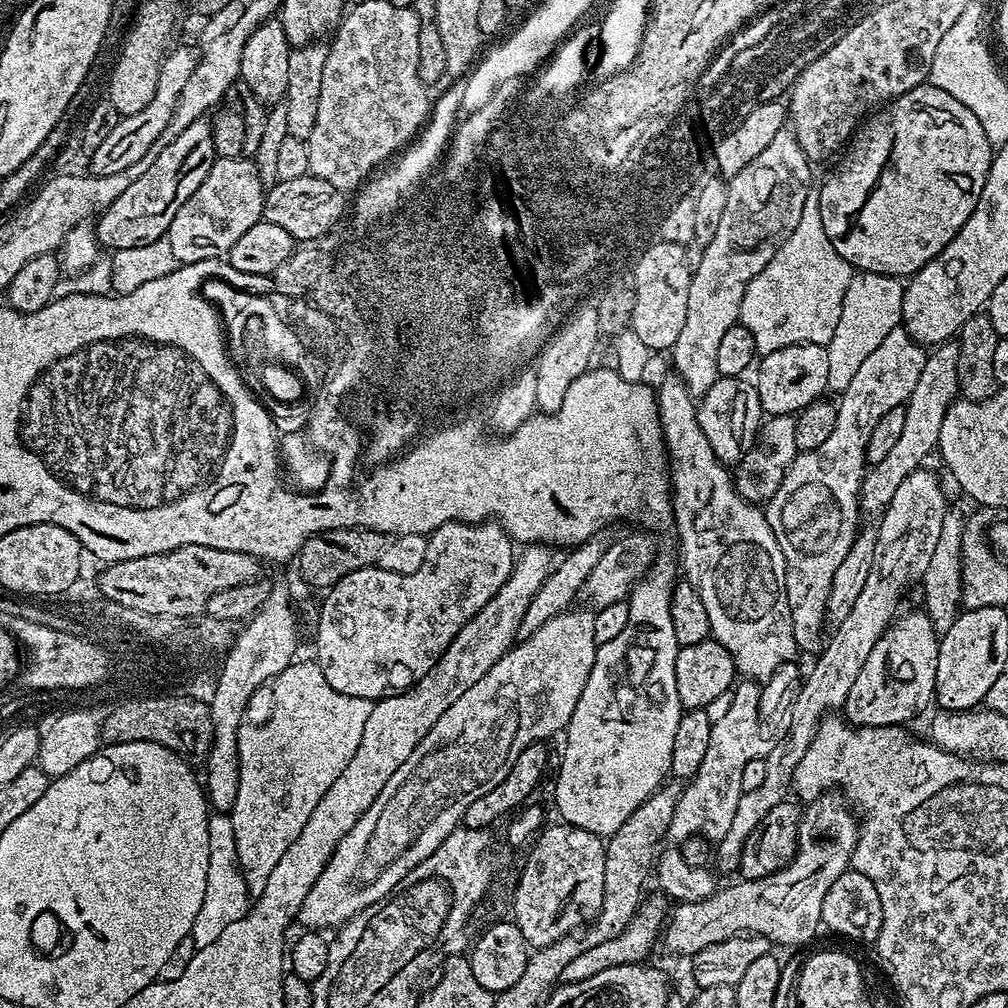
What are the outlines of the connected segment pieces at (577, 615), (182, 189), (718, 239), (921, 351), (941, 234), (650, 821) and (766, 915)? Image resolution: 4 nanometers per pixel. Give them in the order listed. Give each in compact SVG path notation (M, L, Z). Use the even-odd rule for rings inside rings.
M569 610L550 618L538 626L532 636L525 636L513 643L508 653L494 662L487 674L478 678L478 682L474 682L474 686L470 686L470 690L466 690L466 694L462 694L462 698L458 698L458 702L454 702L454 706L450 706L450 710L434 722L426 738L414 746L410 758L406 758L406 762L394 770L390 782L382 786L382 794L374 798L370 810L361 814L350 834L338 842L330 862L300 907L298 920L304 923L305 929L339 929L346 921L366 910L366 906L391 896L403 885L406 874L410 874L418 862L430 858L430 854L442 846L444 839L455 828L461 827L466 806L470 806L470 802L478 802L482 794L494 790L494 786L506 778L518 754L522 754L526 746L547 741L547 736L555 732L563 733L567 729L578 706L578 698L582 698L586 678L590 678L598 647L594 642L593 613L576 611Z
M202 119L186 126L170 146L156 153L150 170L146 170L146 174L142 174L142 178L138 178L138 182L134 182L117 201L110 202L108 209L99 217L95 230L101 245L105 249L119 250L165 239L170 222L174 222L174 214L178 214L178 210L182 210L182 202L202 186L217 158L211 123Z
M794 142L772 143L736 176L726 184L726 206L719 219L718 230L714 238L702 248L700 261L695 261L690 282L690 298L686 298L686 322L682 325L682 334L678 334L678 342L670 349L675 375L688 388L694 398L704 396L706 390L718 379L716 363L718 362L718 345L730 326L737 324L740 318L742 298L746 286L770 262L776 251L786 242L786 238L794 230L798 218L802 214L802 206L810 195L808 188L808 167L810 161L804 151Z
M899 326L890 330L867 355L844 392L839 393L834 430L830 430L826 442L814 446L814 450L797 452L778 490L766 501L768 525L774 530L774 538L786 562L792 633L801 653L816 654L822 647L831 580L850 553L858 531L856 522L862 518L860 483L864 481L864 451L868 448L870 434L874 434L874 426L878 426L882 414L890 414L890 410L907 404L910 394L914 394L925 355L925 349L913 340L907 328Z
M932 83L919 84L914 90L891 101L890 106L881 107L875 114L869 115L847 145L843 153L844 161L821 182L818 195L822 230L826 232L826 238L830 238L830 246L834 246L834 250L838 250L838 254L846 258L846 262L852 265L853 269L897 278L911 278L919 268L930 263L956 237L966 218L970 218L970 214L980 201L982 186L986 182L986 174L992 165L993 155L994 145L988 140L986 130L983 129L981 122L978 122L978 118L974 118L974 114L970 114L970 110L962 106L962 102L950 98L950 94L934 87Z
M679 783L661 784L655 794L646 802L642 802L642 806L638 806L638 810L634 810L634 814L630 814L630 818L607 839L604 849L603 910L592 922L593 943L616 938L629 926L629 922L639 911L642 905L640 891L643 890L648 876L650 880L650 873L661 847L660 839L663 841L667 837L668 827L674 818L674 806L678 806L681 791Z
M829 790L816 800L807 801L800 814L800 825L796 838L796 852L791 862L782 870L757 880L741 879L740 884L732 884L729 888L717 887L708 900L696 903L677 903L662 928L662 946L668 952L677 952L680 956L691 958L697 956L706 946L726 942L730 938L747 934L764 936L773 945L776 944L808 944L822 928L822 902L826 898L826 890L838 882L843 872L849 871L856 839L860 837L857 817L846 803L839 791Z

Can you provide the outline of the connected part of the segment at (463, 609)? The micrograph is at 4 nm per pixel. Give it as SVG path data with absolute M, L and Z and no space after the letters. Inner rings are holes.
M444 524L437 532L428 536L426 558L422 561L422 567L415 574L390 574L390 570L382 570L378 566L373 566L354 570L354 574L346 574L346 578L342 578L327 589L325 596L328 597L325 598L324 605L320 608L320 621L316 624L316 656L314 656L314 660L319 664L326 682L330 682L330 686L334 686L334 690L338 690L340 694L350 694L354 698L366 698L375 702L384 699L385 696L394 696L398 692L404 692L407 688L411 688L436 665L438 658L442 658L442 654L448 649L450 642L454 642L454 638L460 633L462 626L466 626L466 622L472 620L474 614L478 614L478 610L482 610L482 606L486 606L486 602L493 600L498 594L498 590L502 590L502 586L510 578L514 567L514 552L512 556L514 541L506 534L506 530L497 527L496 532L480 531L484 530L479 524Z

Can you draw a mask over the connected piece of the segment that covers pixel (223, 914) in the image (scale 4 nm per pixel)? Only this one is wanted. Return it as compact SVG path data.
M211 813L207 830L210 837L210 865L207 867L206 895L194 920L190 937L195 949L205 948L211 942L216 942L227 926L247 915L250 907L250 893L245 884L244 873L237 862L237 843L234 840L231 817L225 813Z

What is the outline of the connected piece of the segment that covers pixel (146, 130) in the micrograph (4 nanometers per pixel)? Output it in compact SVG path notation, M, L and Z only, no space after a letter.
M173 47L165 55L163 63L160 64L158 86L154 90L154 98L150 98L150 103L143 110L138 110L138 114L125 116L118 121L114 130L111 130L103 141L102 146L91 154L91 175L118 174L118 170L126 170L126 166L134 166L134 162L138 162L144 155L152 151L154 142L158 142L162 130L166 130L166 126L178 106L179 95L182 94L186 81L189 80L190 74L194 74L194 66L200 60L199 51L195 47L175 48Z

